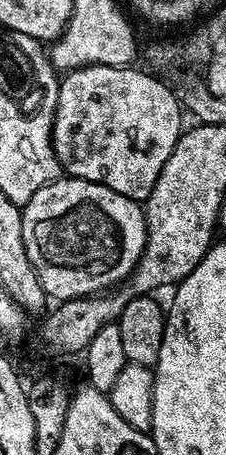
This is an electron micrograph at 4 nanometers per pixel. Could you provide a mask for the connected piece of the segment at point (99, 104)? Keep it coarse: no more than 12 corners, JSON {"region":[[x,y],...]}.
{"region":[[144,68],[60,79],[70,178],[144,203],[183,106]]}

